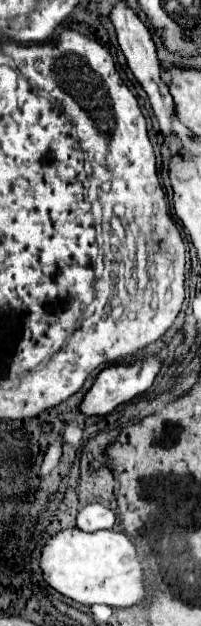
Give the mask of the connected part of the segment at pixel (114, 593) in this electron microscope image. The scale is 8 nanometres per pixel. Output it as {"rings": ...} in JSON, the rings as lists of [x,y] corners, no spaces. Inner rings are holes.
{"rings":[[[88,504],[78,512],[78,528],[54,534],[42,550],[40,568],[44,580],[70,600],[80,604],[106,604],[118,608],[138,606],[146,598],[144,570],[138,560],[136,546],[126,534],[108,530],[116,522],[114,510],[102,504]],[[84,530],[84,532],[82,532]],[[98,530],[98,532],[96,532]],[[92,532],[92,534],[88,534]]]}

